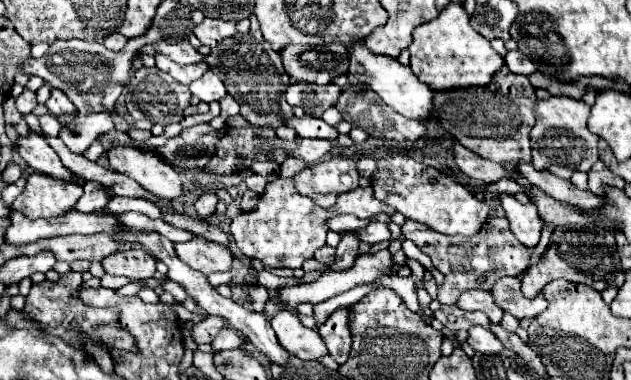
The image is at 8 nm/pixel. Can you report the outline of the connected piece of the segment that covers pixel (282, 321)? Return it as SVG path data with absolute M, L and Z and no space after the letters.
M282 310L270 320L270 324L282 348L288 350L292 356L302 360L318 360L328 354L320 334L316 330L302 326L302 322L294 314Z

